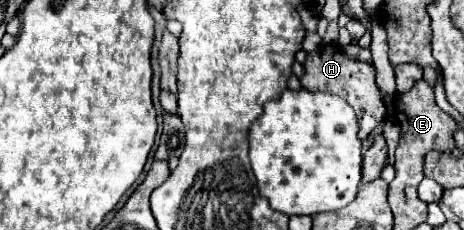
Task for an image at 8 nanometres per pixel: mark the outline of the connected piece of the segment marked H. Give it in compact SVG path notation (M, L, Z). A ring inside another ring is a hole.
M320 44L324 48L316 48L308 52L304 62L304 76L300 78L302 86L308 90L328 90L336 92L338 96L344 96L348 104L354 108L358 122L360 122L360 140L369 134L387 116L387 109L382 102L382 94L374 82L374 66L362 60L350 58L342 48L334 48L332 44Z

